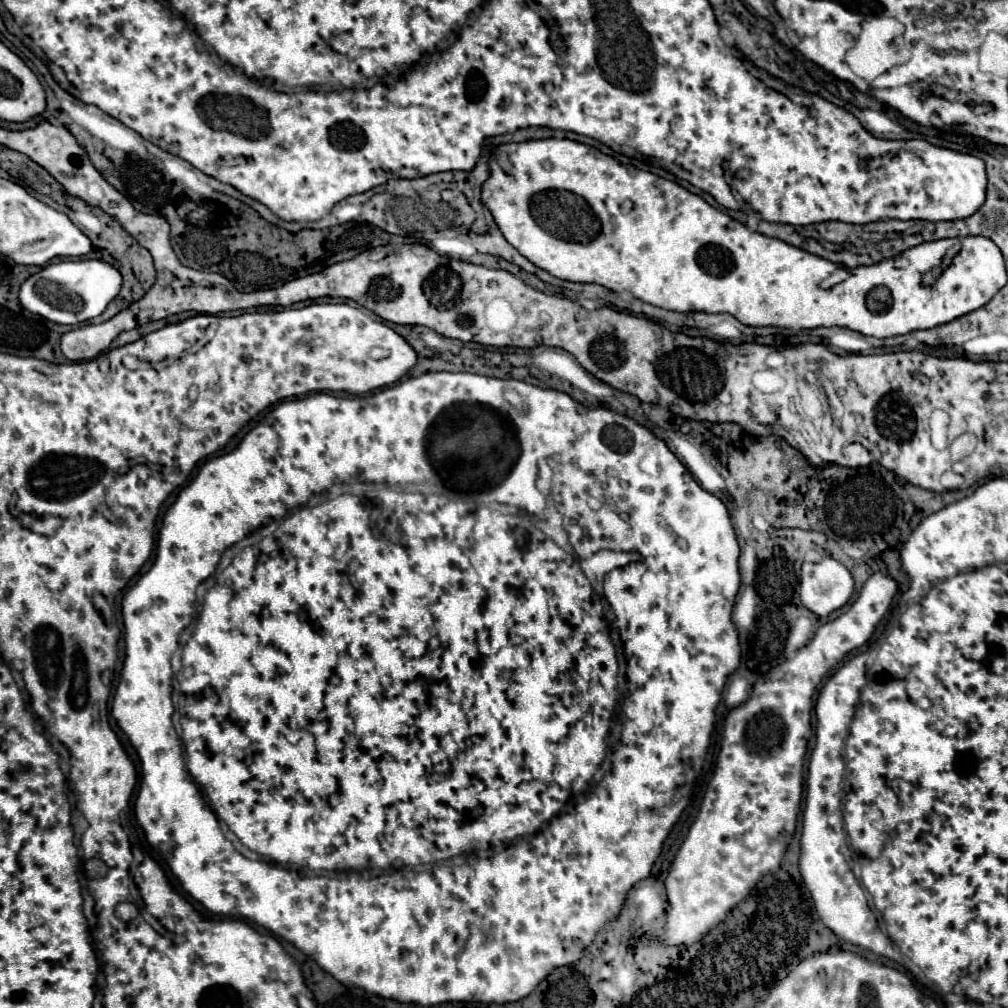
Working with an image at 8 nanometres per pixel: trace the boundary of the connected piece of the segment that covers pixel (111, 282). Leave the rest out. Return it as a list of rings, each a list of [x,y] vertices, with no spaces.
[[[66,260],[48,264],[20,286],[20,302],[26,310],[58,324],[80,324],[100,316],[120,294],[122,274],[104,260]]]

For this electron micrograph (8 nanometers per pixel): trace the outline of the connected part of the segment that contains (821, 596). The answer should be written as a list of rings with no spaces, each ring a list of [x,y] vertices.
[[[824,558],[816,564],[804,562],[800,574],[802,604],[818,616],[842,608],[854,592],[854,579],[848,568],[834,558]]]

